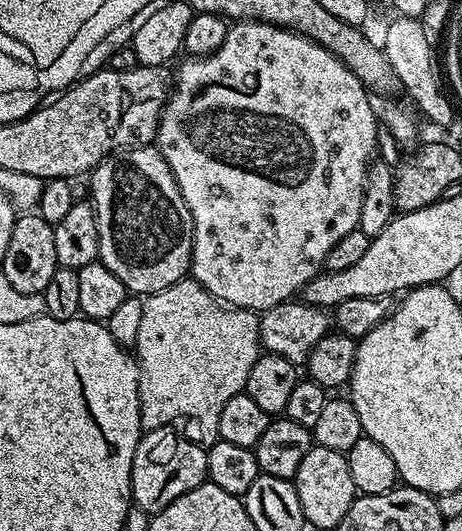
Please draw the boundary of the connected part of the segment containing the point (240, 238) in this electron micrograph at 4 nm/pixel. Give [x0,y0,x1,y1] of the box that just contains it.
[157,21,381,313]

